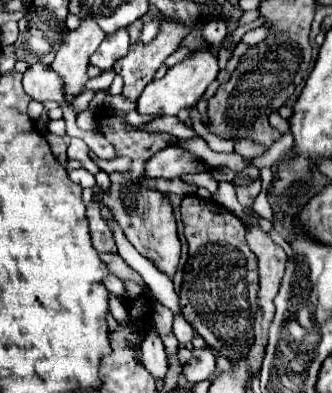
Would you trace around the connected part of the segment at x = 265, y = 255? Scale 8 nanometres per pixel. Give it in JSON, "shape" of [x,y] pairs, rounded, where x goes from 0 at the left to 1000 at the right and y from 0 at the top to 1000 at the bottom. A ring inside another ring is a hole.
{"shape":[[[747,575],[741,580],[741,616],[753,626],[753,636],[771,646],[777,656],[777,692],[783,692],[783,738],[777,738],[777,794],[771,794],[771,814],[765,814],[765,875],[753,880],[753,896],[741,906],[747,926],[753,926],[753,947],[771,952],[777,936],[789,931],[789,911],[795,911],[795,885],[801,885],[801,870],[807,870],[807,830],[825,809],[825,753],[837,748],[837,733],[843,733],[843,712],[849,712],[849,697],[855,697],[855,677],[861,677],[861,641],[849,636],[849,626],[837,626],[789,580],[777,575]]]}

